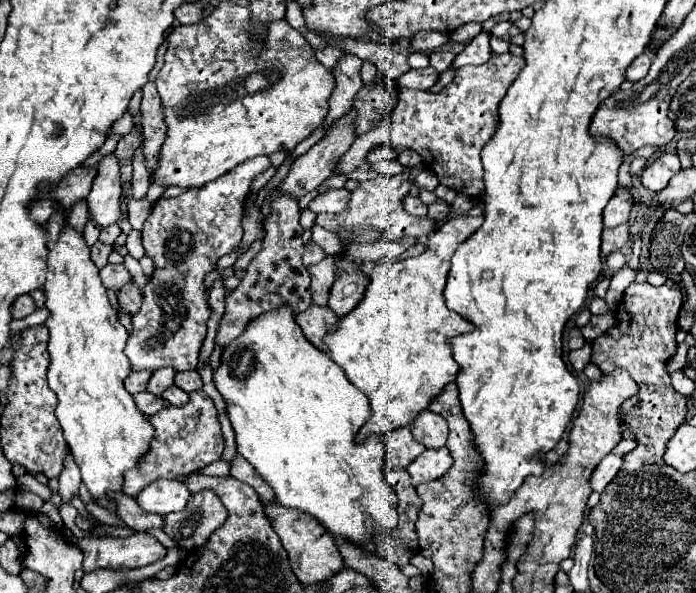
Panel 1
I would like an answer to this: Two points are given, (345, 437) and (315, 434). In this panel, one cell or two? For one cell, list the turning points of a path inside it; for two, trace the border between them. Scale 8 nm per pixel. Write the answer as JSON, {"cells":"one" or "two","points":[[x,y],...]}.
{"cells":"one","points":[[330,436]]}

